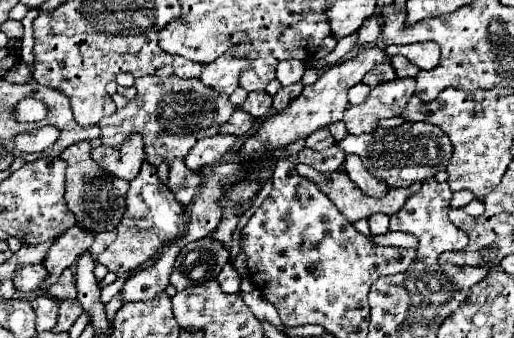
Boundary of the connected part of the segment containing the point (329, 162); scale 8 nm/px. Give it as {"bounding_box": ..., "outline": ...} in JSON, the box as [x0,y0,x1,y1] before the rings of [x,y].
{"bounding_box":[298,144,346,172],"outline":[[[338,144],[330,146],[328,150],[320,150],[320,152],[310,150],[310,148],[304,148],[304,150],[298,152],[298,162],[304,162],[304,164],[308,164],[308,166],[320,170],[320,172],[338,170],[342,166],[344,158],[346,158],[346,154]]]}

